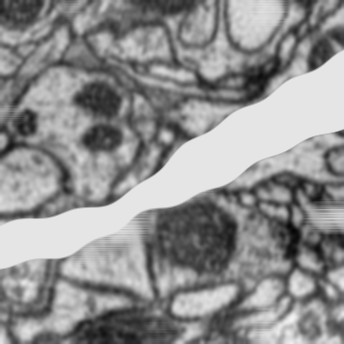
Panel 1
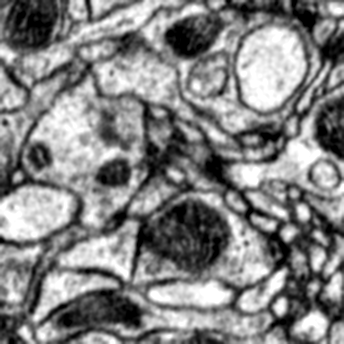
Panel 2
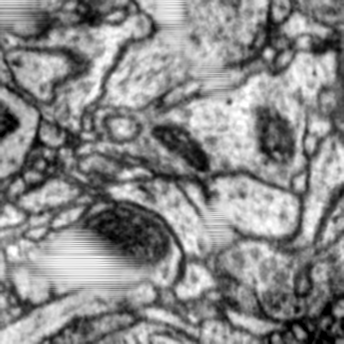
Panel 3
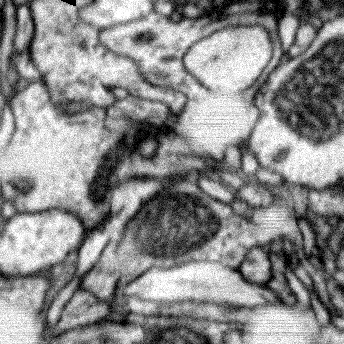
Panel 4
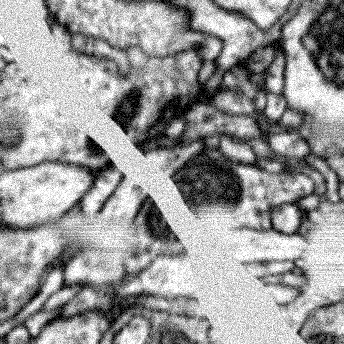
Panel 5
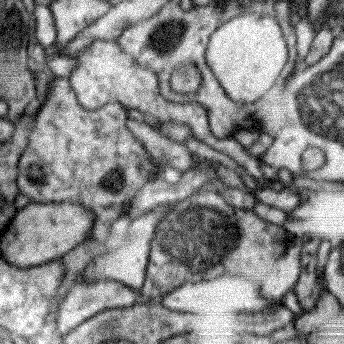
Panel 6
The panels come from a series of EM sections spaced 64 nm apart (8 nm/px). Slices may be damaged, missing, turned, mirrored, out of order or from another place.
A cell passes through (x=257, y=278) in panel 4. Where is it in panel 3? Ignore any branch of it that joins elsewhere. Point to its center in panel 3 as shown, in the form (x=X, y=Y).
(x=29, y=286)

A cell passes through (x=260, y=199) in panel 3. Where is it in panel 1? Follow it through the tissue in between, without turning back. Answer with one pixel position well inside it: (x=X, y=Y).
(x=23, y=178)

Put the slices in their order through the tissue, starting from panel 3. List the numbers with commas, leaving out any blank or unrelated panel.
3, 5, 4, 6, 2, 1

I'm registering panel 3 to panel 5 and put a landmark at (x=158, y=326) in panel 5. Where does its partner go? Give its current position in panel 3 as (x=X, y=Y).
(x=141, y=341)

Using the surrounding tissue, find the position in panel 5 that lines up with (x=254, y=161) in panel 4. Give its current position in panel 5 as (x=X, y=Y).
(x=279, y=110)

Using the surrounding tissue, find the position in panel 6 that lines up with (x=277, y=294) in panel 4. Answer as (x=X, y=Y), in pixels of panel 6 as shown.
(x=305, y=297)

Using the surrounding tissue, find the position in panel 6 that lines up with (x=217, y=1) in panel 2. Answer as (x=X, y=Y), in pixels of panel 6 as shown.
(x=185, y=2)

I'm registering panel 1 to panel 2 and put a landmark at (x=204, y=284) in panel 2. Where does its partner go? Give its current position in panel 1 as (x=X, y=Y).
(x=227, y=286)

